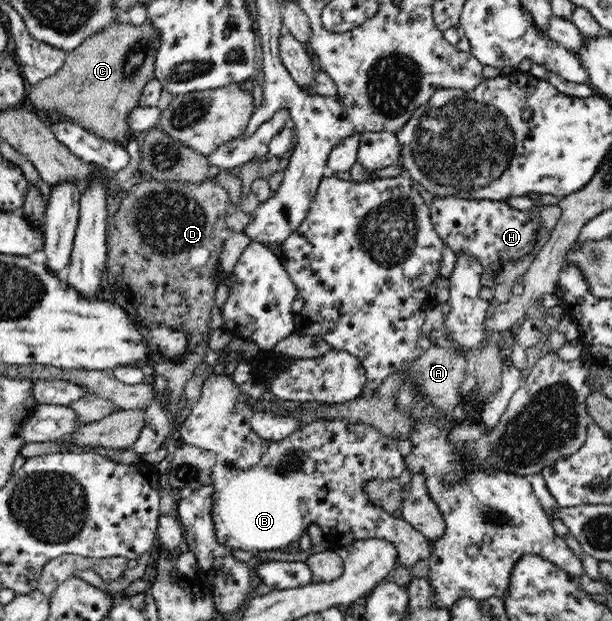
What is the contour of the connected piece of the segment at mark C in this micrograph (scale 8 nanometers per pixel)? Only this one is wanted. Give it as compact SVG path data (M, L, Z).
M127 18L98 32L68 51L63 66L54 75L32 86L26 104L45 109L55 119L68 119L100 139L125 145L134 136L126 119L139 105L148 80L155 78L160 34L149 19L142 25L132 25Z

